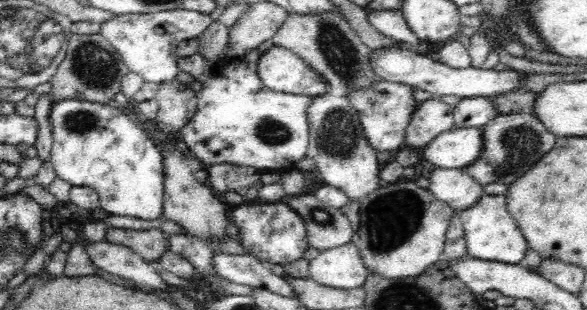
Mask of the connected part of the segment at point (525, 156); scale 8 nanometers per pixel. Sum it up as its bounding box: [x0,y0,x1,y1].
[461,113,557,185]

